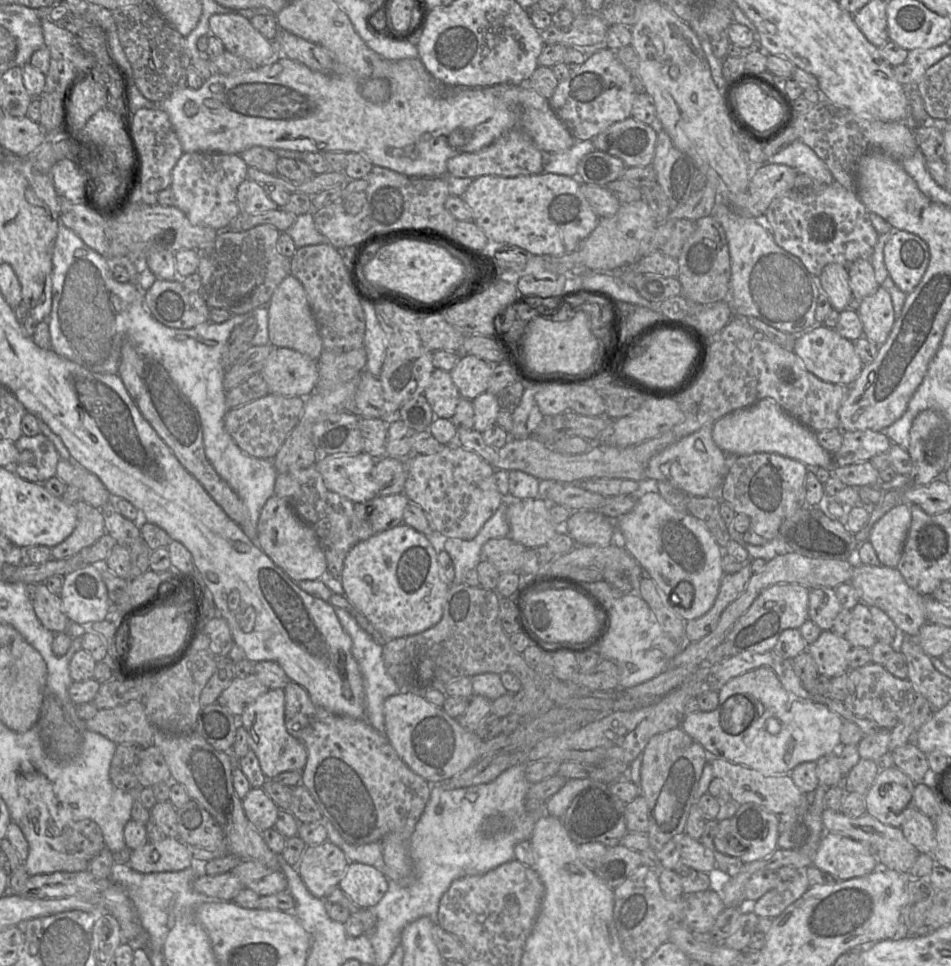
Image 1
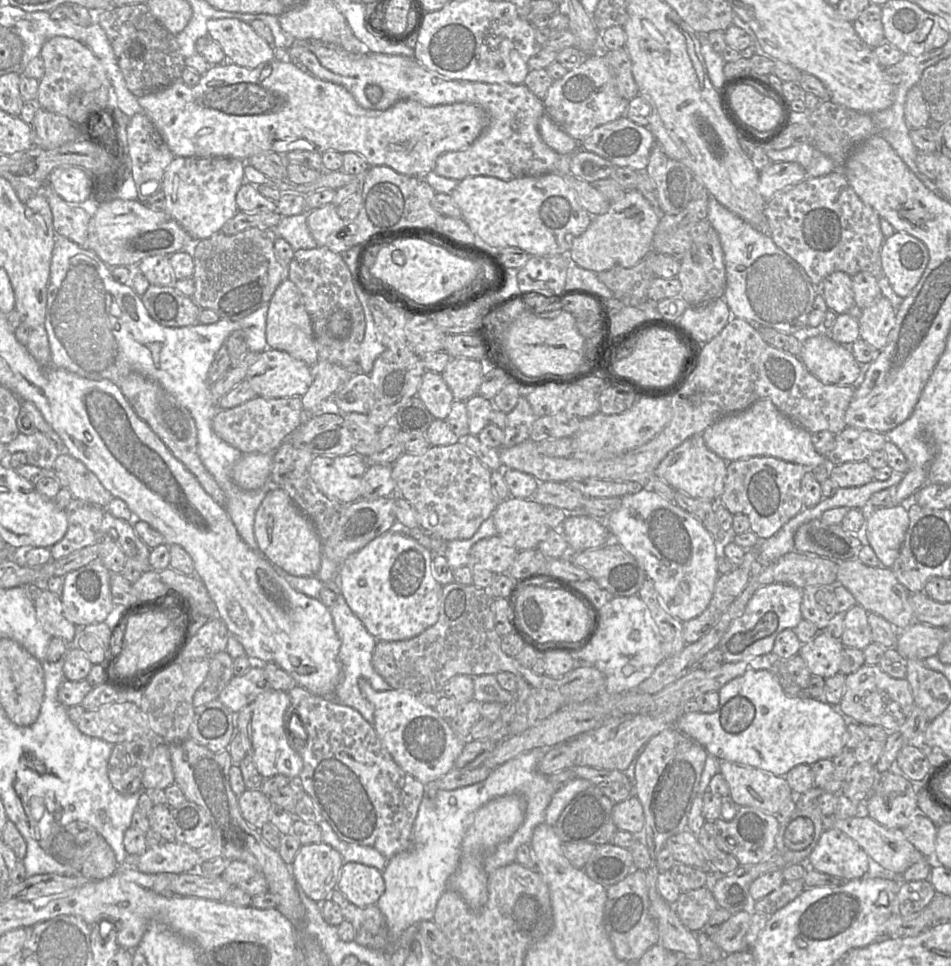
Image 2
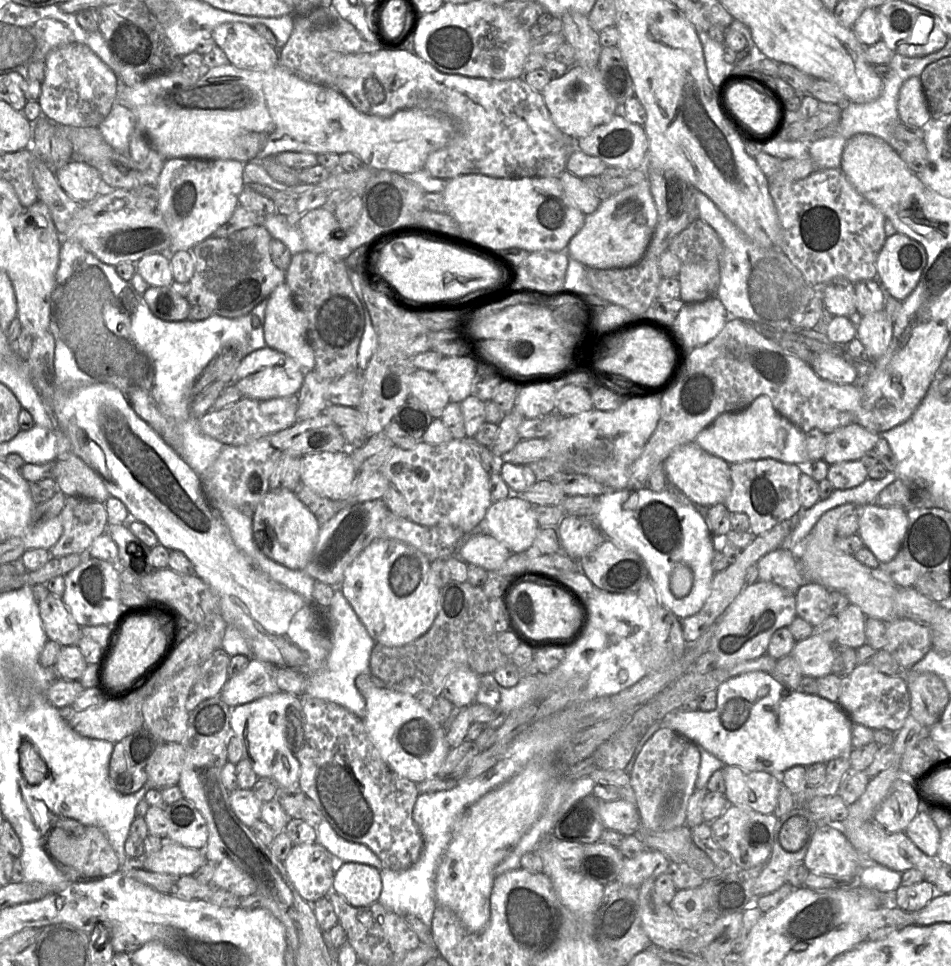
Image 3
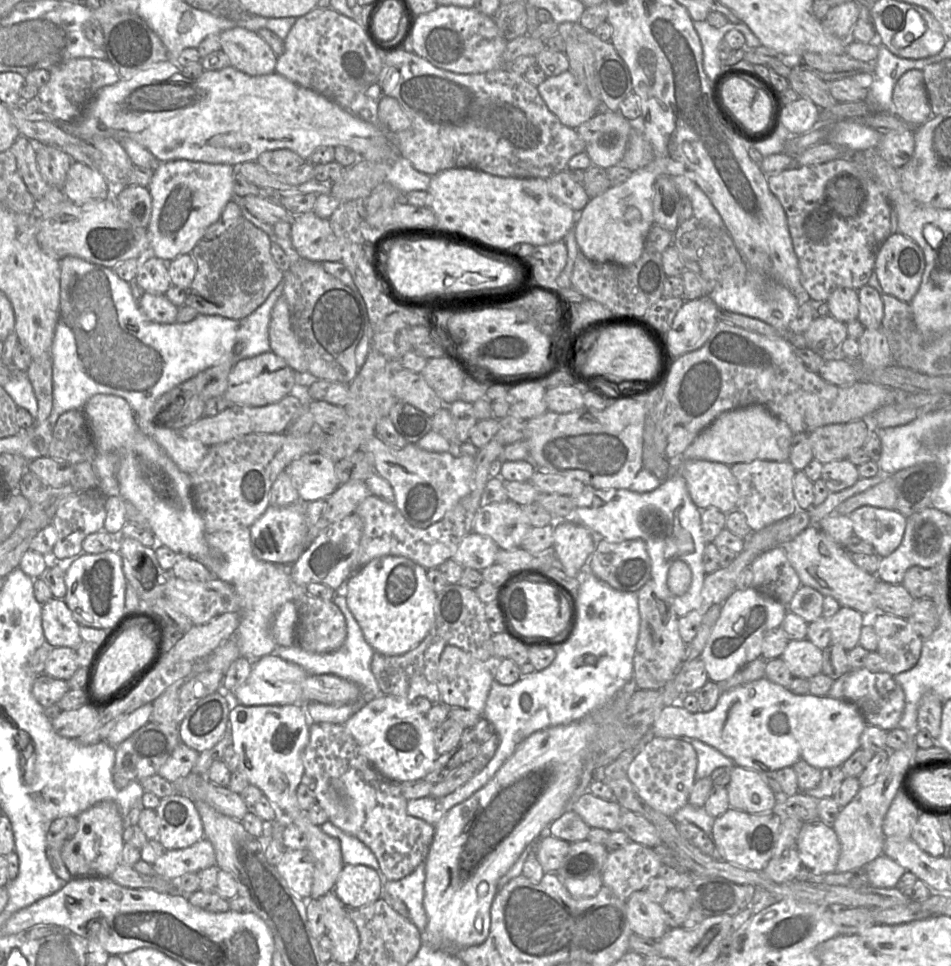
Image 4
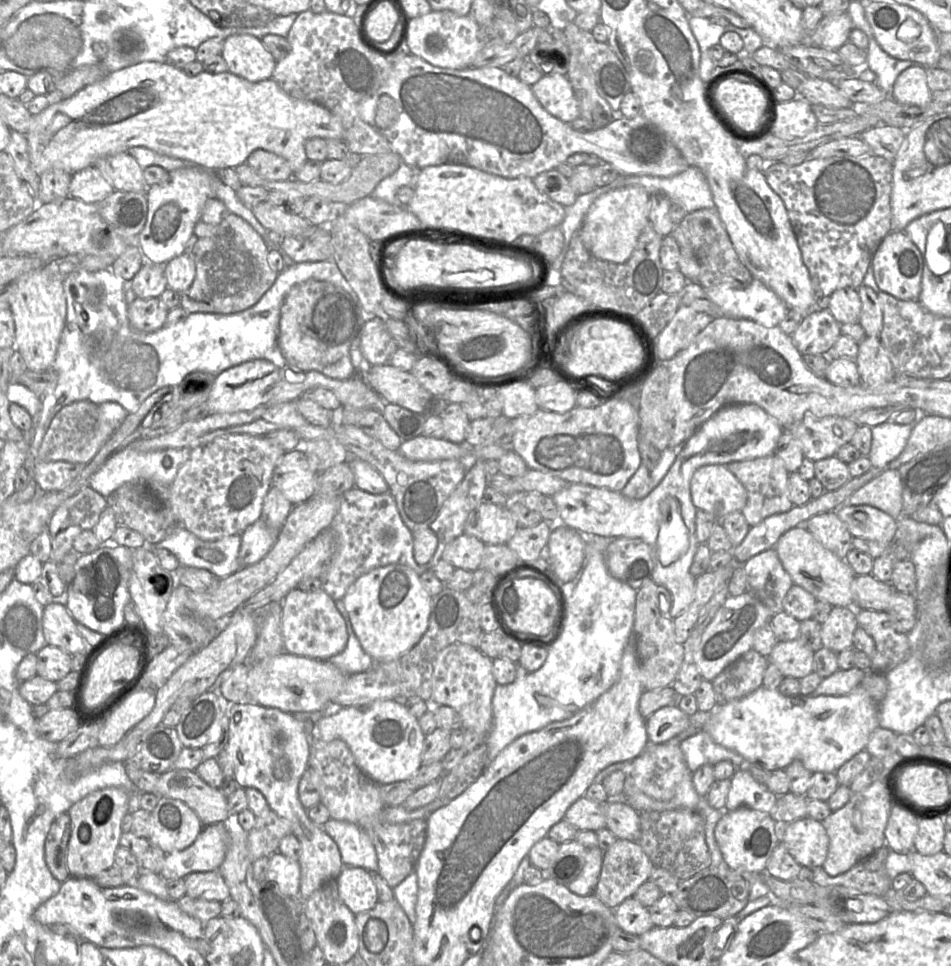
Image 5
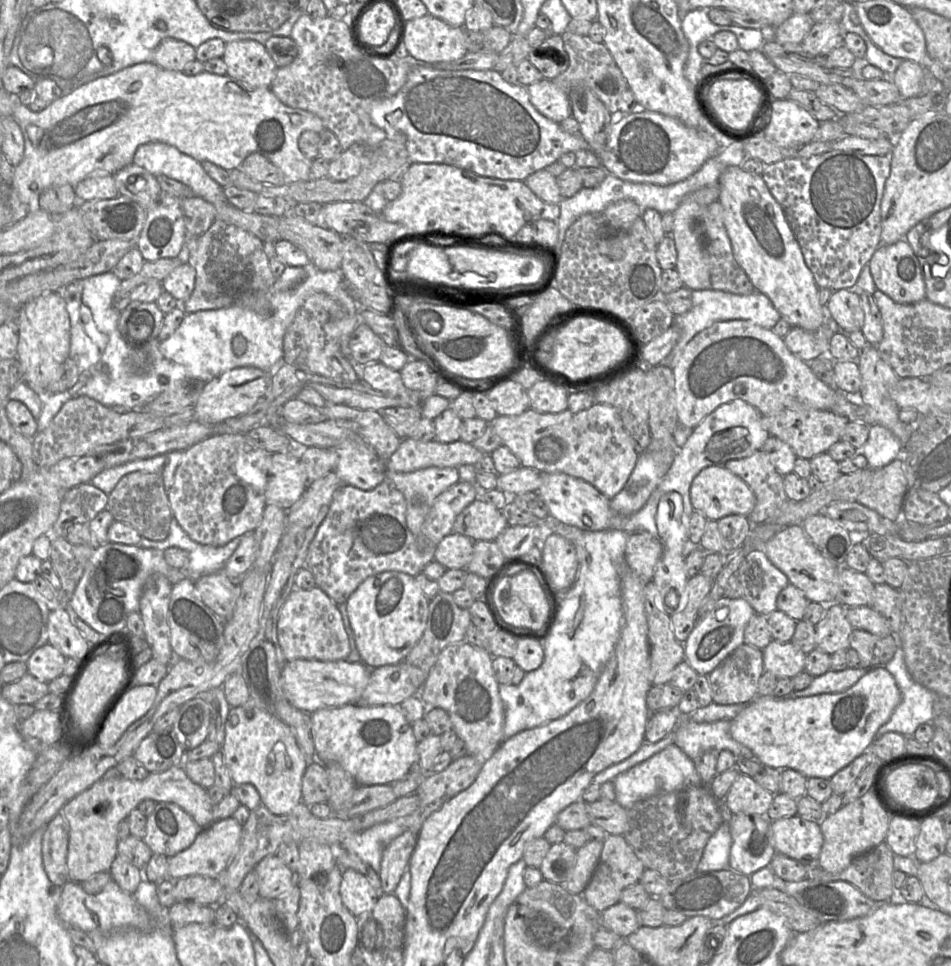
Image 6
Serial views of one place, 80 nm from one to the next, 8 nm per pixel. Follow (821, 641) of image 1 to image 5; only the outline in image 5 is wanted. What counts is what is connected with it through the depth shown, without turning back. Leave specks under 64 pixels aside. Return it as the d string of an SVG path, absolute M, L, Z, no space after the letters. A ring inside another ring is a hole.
M798 638L778 641L767 658L784 678L801 679L813 672L814 651L803 645Z

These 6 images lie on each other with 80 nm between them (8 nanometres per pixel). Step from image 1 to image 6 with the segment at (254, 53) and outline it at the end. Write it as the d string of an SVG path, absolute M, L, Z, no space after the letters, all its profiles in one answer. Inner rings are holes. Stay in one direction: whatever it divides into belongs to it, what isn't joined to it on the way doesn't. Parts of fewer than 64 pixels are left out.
M238 40L226 43L221 57L227 66L227 75L256 88L270 88L277 66L264 45L255 40Z

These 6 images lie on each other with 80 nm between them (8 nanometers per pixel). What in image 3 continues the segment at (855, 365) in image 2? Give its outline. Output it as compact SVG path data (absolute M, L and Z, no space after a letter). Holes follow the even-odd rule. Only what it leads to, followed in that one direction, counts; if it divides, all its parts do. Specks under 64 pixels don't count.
M814 353L811 367L822 379L837 384L854 384L859 381L857 370L845 359L828 353Z

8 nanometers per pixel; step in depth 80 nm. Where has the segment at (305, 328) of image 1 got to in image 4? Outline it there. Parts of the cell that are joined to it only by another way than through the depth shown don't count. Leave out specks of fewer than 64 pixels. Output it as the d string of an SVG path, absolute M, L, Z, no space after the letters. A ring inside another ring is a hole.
M283 294L271 311L268 335L273 353L281 357L295 372L308 372L308 362L292 330L289 308Z

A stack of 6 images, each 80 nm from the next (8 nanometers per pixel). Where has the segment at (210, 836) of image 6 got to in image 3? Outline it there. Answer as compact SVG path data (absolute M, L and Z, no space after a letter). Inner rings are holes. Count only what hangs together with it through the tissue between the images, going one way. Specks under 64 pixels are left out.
M166 841L159 851L144 858L143 869L175 876L192 875L206 861L203 849L187 848Z

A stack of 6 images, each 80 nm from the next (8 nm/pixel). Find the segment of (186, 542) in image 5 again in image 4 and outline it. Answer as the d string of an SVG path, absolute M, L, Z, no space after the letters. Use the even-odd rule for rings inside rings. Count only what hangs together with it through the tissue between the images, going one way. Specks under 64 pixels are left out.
M241 527L235 530L229 530L229 531L216 531L214 533L206 533L205 534L205 539L207 541L207 544L210 548L211 554L210 556L208 556L207 558L205 558L203 560L203 565L206 566L210 572L214 575L214 577L217 577L227 583L232 584L236 591L238 591L238 593L240 593L241 595L244 596L244 603L243 603L243 608L245 608L245 610L243 612L241 612L241 619L240 619L240 623L234 633L234 635L232 636L237 644L237 647L239 649L239 653L242 657L250 660L251 662L255 662L257 659L272 654L274 653L274 651L276 651L276 648L278 648L278 646L276 645L275 640L273 639L272 636L272 621L273 621L273 617L275 615L275 613L278 611L278 609L287 601L292 601L295 600L296 598L302 596L303 594L306 593L306 589L304 586L300 586L297 585L291 578L290 573L289 573L289 569L291 565L279 565L279 564L275 564L275 563L270 563L270 562L264 562L261 561L259 559L257 559L253 553L252 553L252 549L251 549L251 539L250 539L250 527Z

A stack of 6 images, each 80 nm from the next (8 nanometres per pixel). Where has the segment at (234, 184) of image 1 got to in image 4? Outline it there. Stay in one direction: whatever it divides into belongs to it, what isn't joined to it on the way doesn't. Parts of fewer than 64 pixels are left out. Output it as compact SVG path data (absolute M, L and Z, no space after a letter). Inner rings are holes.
M188 160L161 162L148 186L152 213L147 226L150 254L170 262L189 254L203 239L206 229L215 223L234 196L233 175L236 167Z

